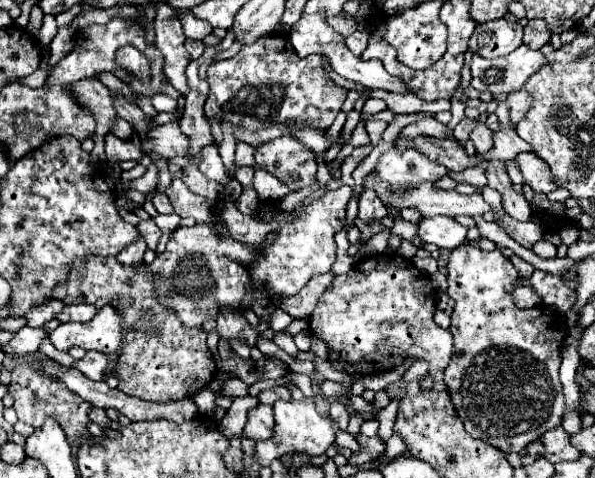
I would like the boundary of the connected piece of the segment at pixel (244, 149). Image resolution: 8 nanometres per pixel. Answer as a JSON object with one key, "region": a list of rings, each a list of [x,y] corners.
{"region":[[[237,143],[235,165],[237,165],[237,167],[243,167],[243,165],[253,167],[253,165],[255,165],[255,149],[253,149],[253,147],[249,147],[247,143]]]}

